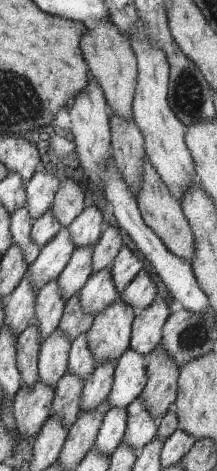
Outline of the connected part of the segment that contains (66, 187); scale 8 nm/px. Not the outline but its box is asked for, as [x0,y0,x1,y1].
[51,178,89,226]

